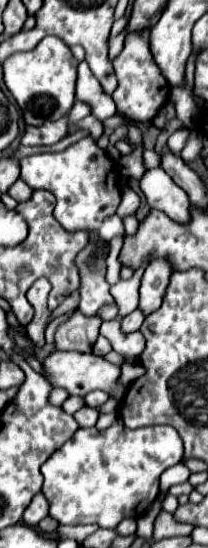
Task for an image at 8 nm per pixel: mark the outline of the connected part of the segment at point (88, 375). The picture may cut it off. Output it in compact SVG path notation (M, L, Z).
M53 351L51 355L45 357L43 361L43 375L53 387L65 389L69 395L79 395L85 397L89 391L95 389L105 389L109 395L115 395L117 399L123 397L123 387L117 385L119 379L119 365L107 363L103 357L93 355L93 353L77 353L77 351Z

